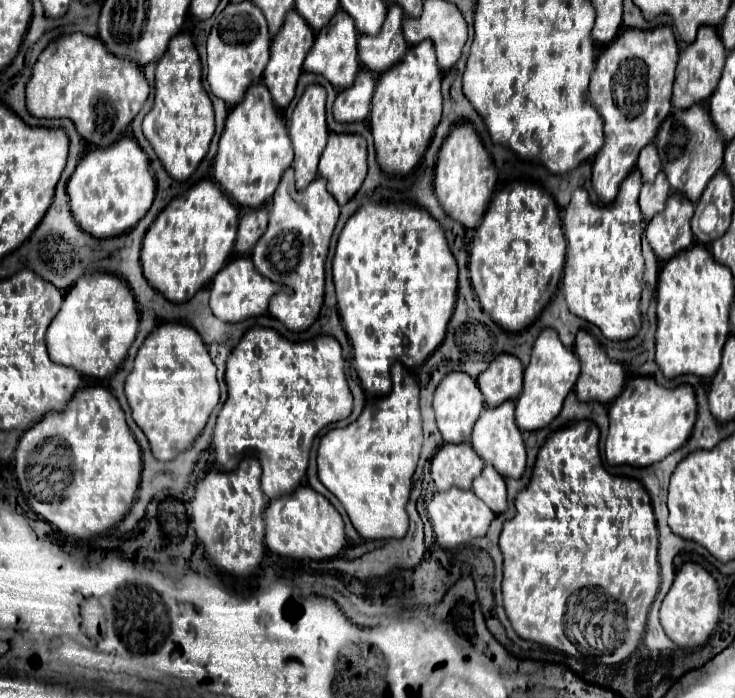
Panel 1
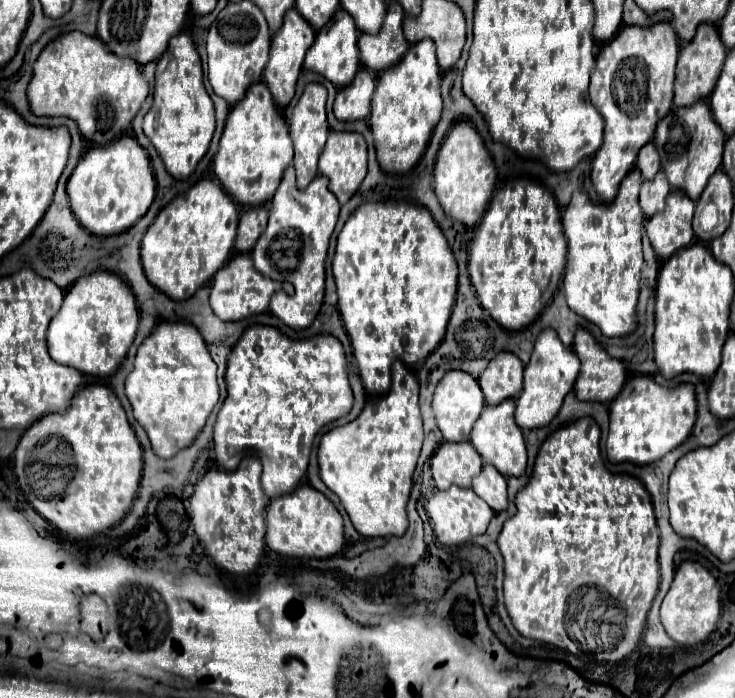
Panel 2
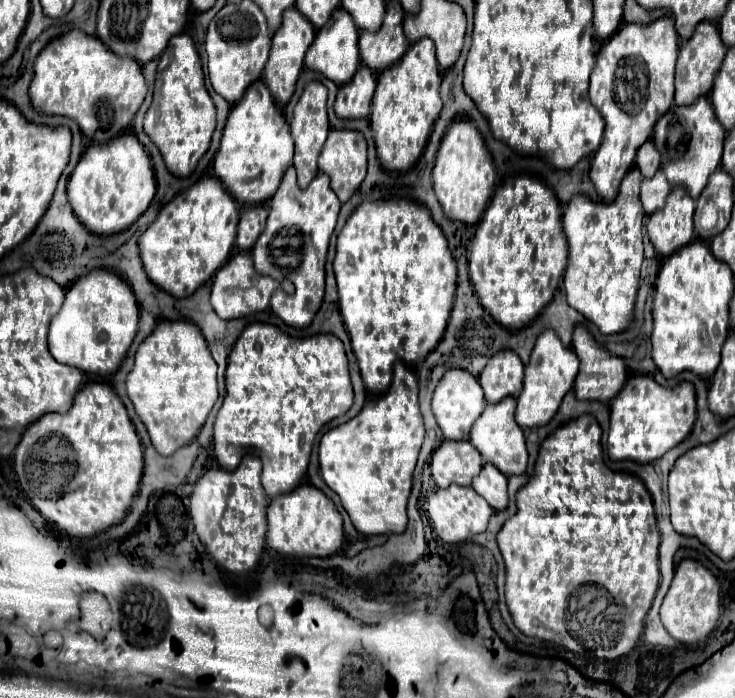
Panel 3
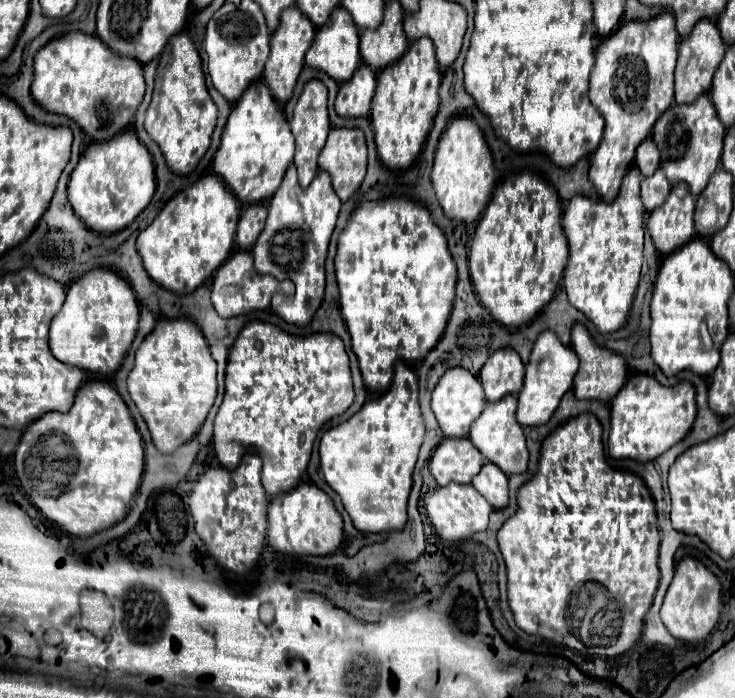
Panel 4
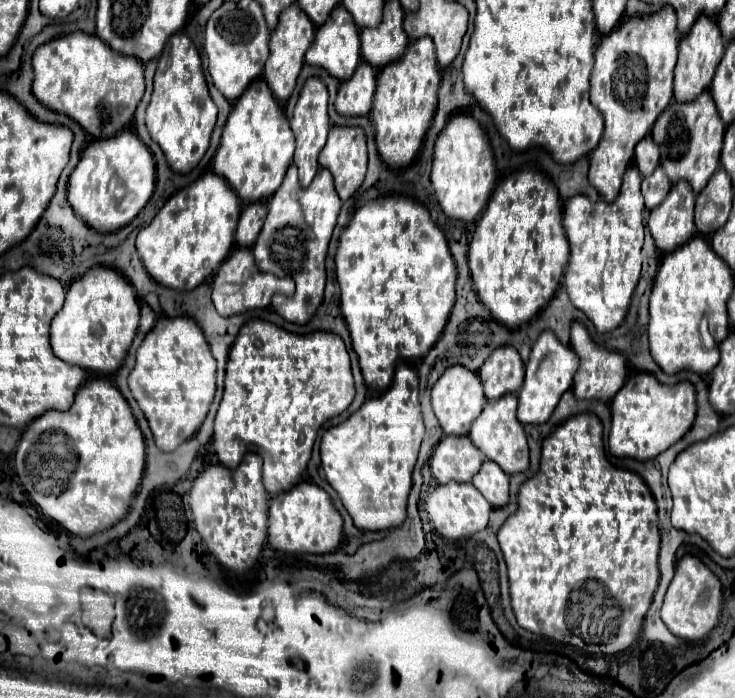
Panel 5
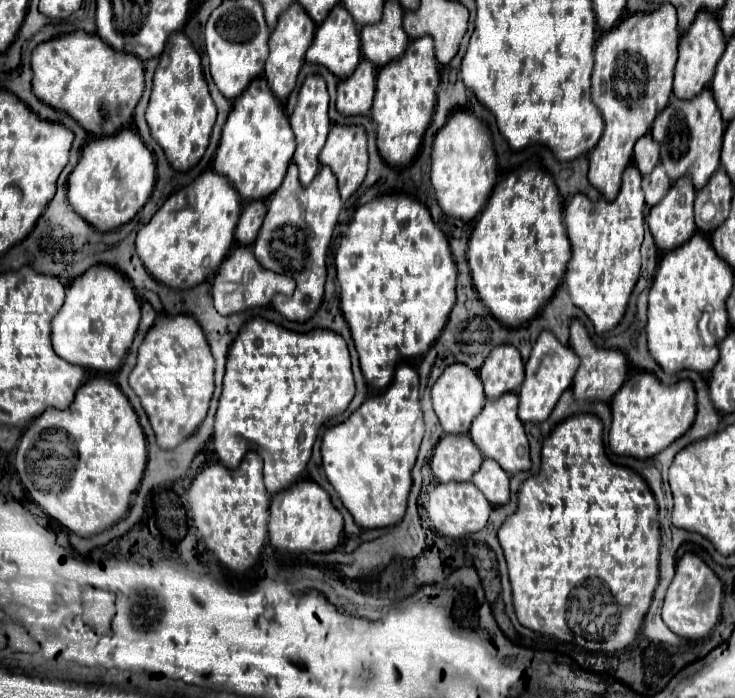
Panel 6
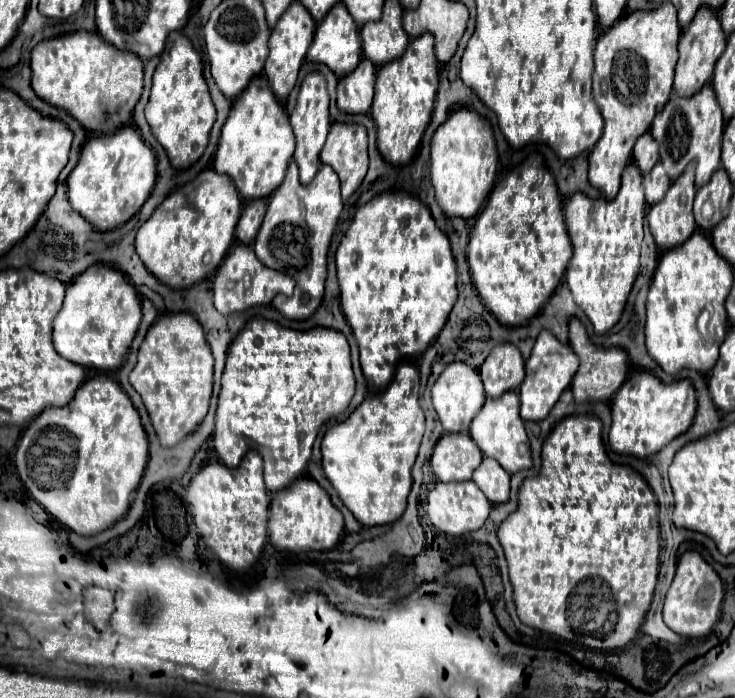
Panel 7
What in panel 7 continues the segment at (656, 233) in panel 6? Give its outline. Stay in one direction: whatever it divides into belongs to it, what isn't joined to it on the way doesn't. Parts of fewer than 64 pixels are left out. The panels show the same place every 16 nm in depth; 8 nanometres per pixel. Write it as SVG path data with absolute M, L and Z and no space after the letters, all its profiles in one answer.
M688 168L678 180L672 182L666 196L650 206L650 232L662 250L682 244L696 230L696 220L692 214L694 192L694 170Z

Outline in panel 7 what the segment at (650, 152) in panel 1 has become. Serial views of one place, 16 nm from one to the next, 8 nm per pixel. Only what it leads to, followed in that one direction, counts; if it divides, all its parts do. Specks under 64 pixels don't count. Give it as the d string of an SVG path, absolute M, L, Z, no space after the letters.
M644 132L634 146L634 160L642 172L648 172L658 162L658 144L650 132Z

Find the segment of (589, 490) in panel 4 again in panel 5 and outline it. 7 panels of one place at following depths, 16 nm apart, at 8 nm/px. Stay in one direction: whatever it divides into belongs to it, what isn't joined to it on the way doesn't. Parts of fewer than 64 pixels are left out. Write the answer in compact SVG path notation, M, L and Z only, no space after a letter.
M580 414L572 416L544 440L542 444L542 460L540 460L540 472L532 478L528 478L518 492L518 510L506 518L502 528L498 530L498 542L504 552L504 560L508 564L508 578L510 578L510 596L512 596L512 608L516 614L516 620L522 628L550 636L558 642L570 644L580 648L584 654L602 654L612 656L616 652L622 652L634 644L634 640L640 634L644 616L652 604L654 590L658 586L658 552L660 552L660 528L658 528L658 508L652 492L648 490L646 482L636 474L628 472L624 468L612 466L604 454L602 444L602 422L592 414Z

